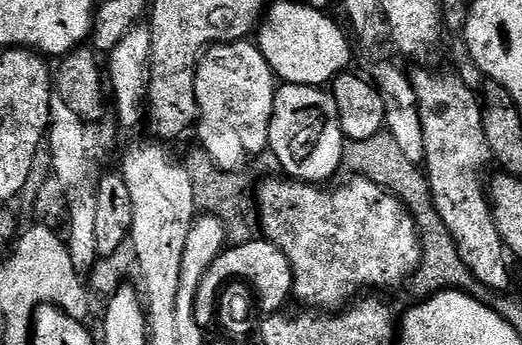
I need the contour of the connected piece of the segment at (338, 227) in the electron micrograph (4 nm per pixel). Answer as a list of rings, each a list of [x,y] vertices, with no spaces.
[[[279,175],[279,176],[280,177],[272,178],[271,181],[264,182],[263,185],[259,187],[258,201],[256,197],[256,221],[257,221],[257,224],[258,224],[258,221],[260,224],[262,224],[261,236],[265,238],[265,240],[271,241],[271,243],[275,245],[277,249],[282,249],[284,251],[286,258],[288,259],[288,263],[290,264],[290,266],[292,267],[292,271],[294,272],[293,296],[295,298],[299,297],[299,299],[302,300],[304,304],[306,304],[303,306],[313,307],[315,310],[318,310],[318,311],[341,310],[343,306],[345,306],[347,303],[353,302],[355,298],[357,298],[359,294],[361,294],[363,291],[382,291],[378,289],[394,289],[397,287],[397,285],[404,284],[405,281],[407,284],[407,282],[409,282],[411,278],[413,278],[414,274],[417,273],[419,267],[422,266],[422,238],[418,236],[418,225],[416,222],[414,222],[414,216],[413,214],[410,213],[409,209],[407,209],[406,204],[402,201],[402,198],[396,196],[395,193],[391,193],[389,189],[386,189],[382,185],[378,185],[377,183],[375,183],[375,181],[368,180],[368,178],[366,177],[359,177],[359,176],[355,176],[353,178],[354,181],[348,182],[347,185],[340,186],[339,189],[324,189],[328,187],[323,187],[321,184],[318,184],[318,183],[287,179],[285,176],[282,176],[282,175]]]

